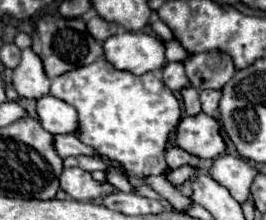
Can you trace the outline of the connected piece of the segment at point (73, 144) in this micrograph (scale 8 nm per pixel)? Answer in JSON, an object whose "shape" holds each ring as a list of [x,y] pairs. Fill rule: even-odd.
{"shape":[[[55,134],[53,136],[53,146],[59,158],[67,158],[67,156],[79,156],[79,154],[87,154],[87,156],[95,156],[93,148],[87,148],[85,144],[81,144],[75,136],[71,134]]]}

